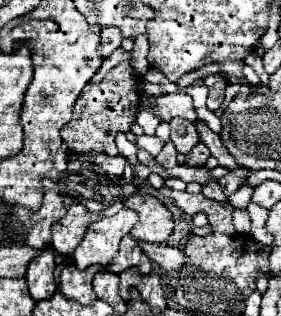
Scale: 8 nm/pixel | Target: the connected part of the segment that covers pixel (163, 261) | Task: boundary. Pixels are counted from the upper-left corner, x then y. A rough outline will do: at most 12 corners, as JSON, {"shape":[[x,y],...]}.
{"shape":[[140,244],[152,262],[168,272],[186,264],[186,254],[164,244]]}

